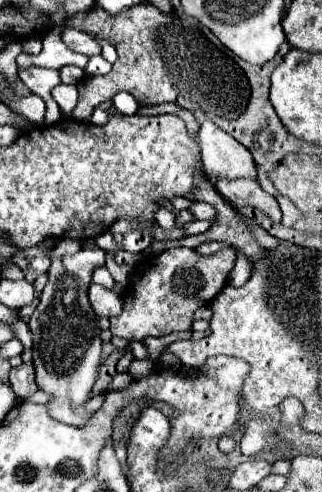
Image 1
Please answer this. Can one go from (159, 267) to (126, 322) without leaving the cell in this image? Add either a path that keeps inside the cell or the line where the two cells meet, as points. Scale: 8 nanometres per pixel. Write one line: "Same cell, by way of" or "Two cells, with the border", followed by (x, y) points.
Same cell, by way of (129, 320)

